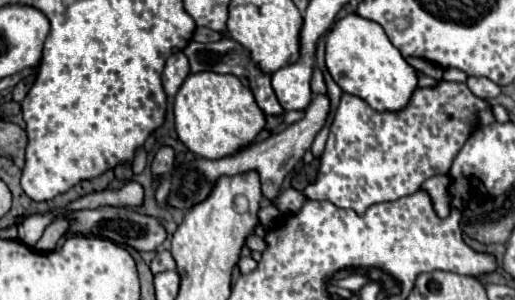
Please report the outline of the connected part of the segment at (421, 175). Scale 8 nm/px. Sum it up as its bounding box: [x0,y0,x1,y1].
[303,81,495,215]

